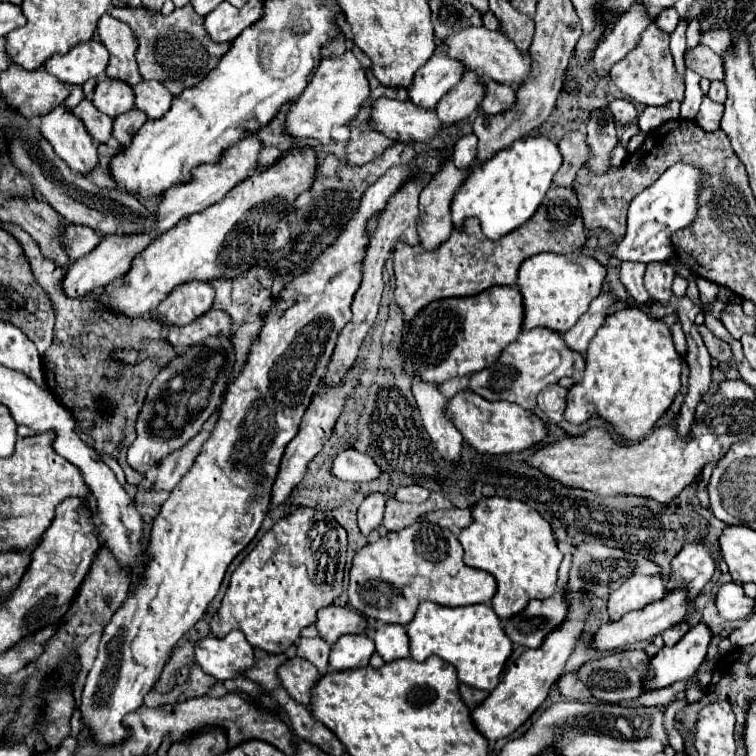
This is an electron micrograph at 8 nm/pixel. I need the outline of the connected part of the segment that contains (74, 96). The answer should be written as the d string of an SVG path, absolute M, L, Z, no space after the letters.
M72 85L72 87L70 87L70 97L68 97L68 99L66 99L66 103L64 103L66 111L72 111L80 101L82 101L82 87Z

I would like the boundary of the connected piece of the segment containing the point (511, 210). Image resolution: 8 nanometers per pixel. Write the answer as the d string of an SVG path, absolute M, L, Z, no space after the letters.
M476 135L460 137L453 147L452 161L458 169L466 169L468 177L452 197L452 225L456 231L462 231L464 219L478 217L482 231L488 239L496 241L522 223L526 223L542 203L546 191L552 185L554 173L562 165L562 155L558 147L546 137L524 137L512 147L498 151L484 163L476 161Z

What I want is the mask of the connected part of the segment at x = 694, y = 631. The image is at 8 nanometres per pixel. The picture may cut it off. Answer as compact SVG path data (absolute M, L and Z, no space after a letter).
M700 621L698 625L692 625L674 647L660 649L650 663L654 669L654 679L648 681L650 691L672 685L680 679L690 679L702 665L710 639L710 627Z

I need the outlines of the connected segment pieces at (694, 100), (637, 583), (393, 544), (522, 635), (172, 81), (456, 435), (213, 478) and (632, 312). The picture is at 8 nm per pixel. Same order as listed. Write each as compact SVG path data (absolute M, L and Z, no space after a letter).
M686 67L686 73L684 73L684 79L686 79L686 97L682 101L682 111L680 111L680 117L682 119L694 119L696 113L698 113L698 107L700 107L700 101L704 97L698 81L700 81L700 75L696 75L692 69Z
M634 575L626 579L616 591L608 597L608 613L612 621L618 621L628 611L646 607L652 601L658 601L666 595L664 579L658 575Z
M414 523L402 531L390 531L374 543L364 545L352 561L348 597L350 605L364 617L382 623L408 625L414 619L420 601L460 607L486 603L496 593L496 581L490 573L466 567L460 541L440 525Z
M569 553L561 562L557 588L551 597L544 601L532 599L522 613L506 621L504 631L514 643L536 649L544 641L544 635L548 635L548 631L554 631L566 619L570 603L565 598L565 591L571 563L572 554Z
M190 3L174 9L168 17L162 13L148 13L146 7L112 7L110 13L130 25L140 41L136 59L142 79L162 83L174 97L180 95L180 91L194 87L194 83L200 83L230 47L230 43L214 43L212 39L206 39L204 17L196 15Z
M418 377L412 379L412 393L416 397L424 429L428 431L432 445L436 447L436 453L456 463L462 451L462 435L456 427L452 427L450 419L446 417L444 405L448 399L438 391L434 383L422 383Z
M414 157L412 163L386 171L372 187L368 187L368 191L364 191L360 207L356 209L356 215L344 225L344 231L340 231L340 239L336 239L336 243L332 243L332 247L328 247L328 251L324 251L324 255L320 255L320 259L316 259L316 263L312 263L312 267L304 275L288 281L276 295L276 299L272 299L270 309L264 313L264 327L260 329L256 343L250 345L240 373L234 377L232 385L226 391L224 405L220 407L220 415L216 425L212 427L210 437L204 441L190 471L174 487L154 519L148 547L150 561L146 563L142 581L134 587L134 593L124 601L112 621L104 627L96 661L86 677L80 697L82 721L86 727L90 727L92 739L96 739L96 743L122 743L122 739L126 737L126 729L122 725L124 715L136 711L144 703L144 695L158 681L176 641L202 617L208 603L216 597L228 565L254 539L264 517L268 515L270 491L284 449L298 433L302 415L308 409L314 393L318 391L318 385L336 347L338 333L352 319L350 305L362 279L362 263L368 247L368 221L384 211L388 199L396 191L400 191L400 187L408 179L412 179L412 175L416 175L416 169L428 171L430 177L434 177L444 161L448 159L440 159L440 163L436 163L436 159Z
M622 309L608 315L588 345L585 362L582 380L577 382L568 393L568 407L564 411L564 419L579 425L590 419L590 413L596 413L598 417L602 417L614 427L618 439L622 441L638 441L646 437L648 431L656 425L656 421L668 411L668 407L672 405L680 389L682 363L678 351L674 349L672 333L662 321L648 317L640 309Z

